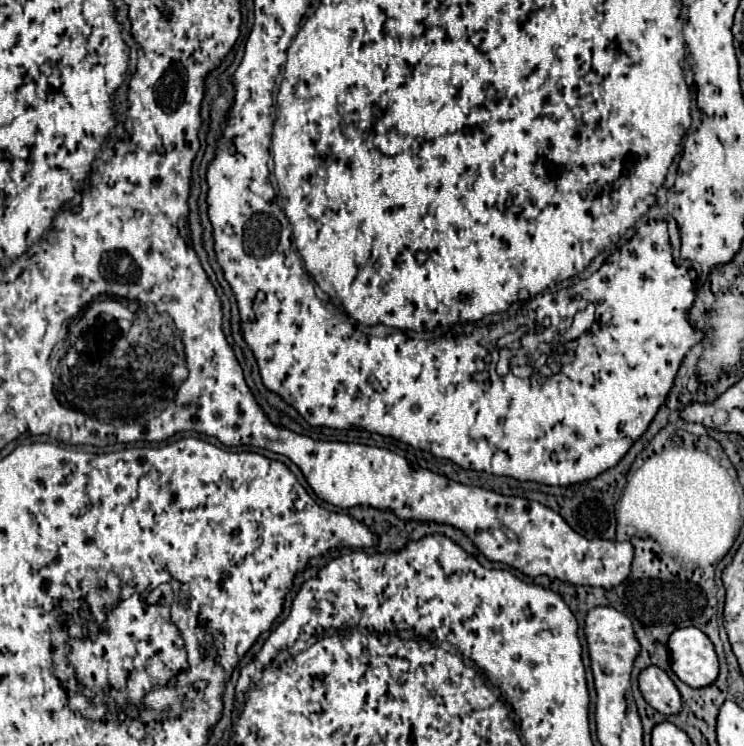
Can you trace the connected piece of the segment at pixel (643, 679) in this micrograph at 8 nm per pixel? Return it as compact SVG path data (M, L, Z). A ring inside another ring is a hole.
M655 665L645 667L639 673L639 689L641 689L645 701L659 713L675 715L681 711L681 705L683 705L681 695L663 669L659 669Z

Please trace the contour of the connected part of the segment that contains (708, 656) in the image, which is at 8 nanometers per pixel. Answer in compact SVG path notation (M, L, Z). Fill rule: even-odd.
M697 627L675 629L669 637L671 669L689 687L707 687L719 675L719 663L709 637Z

